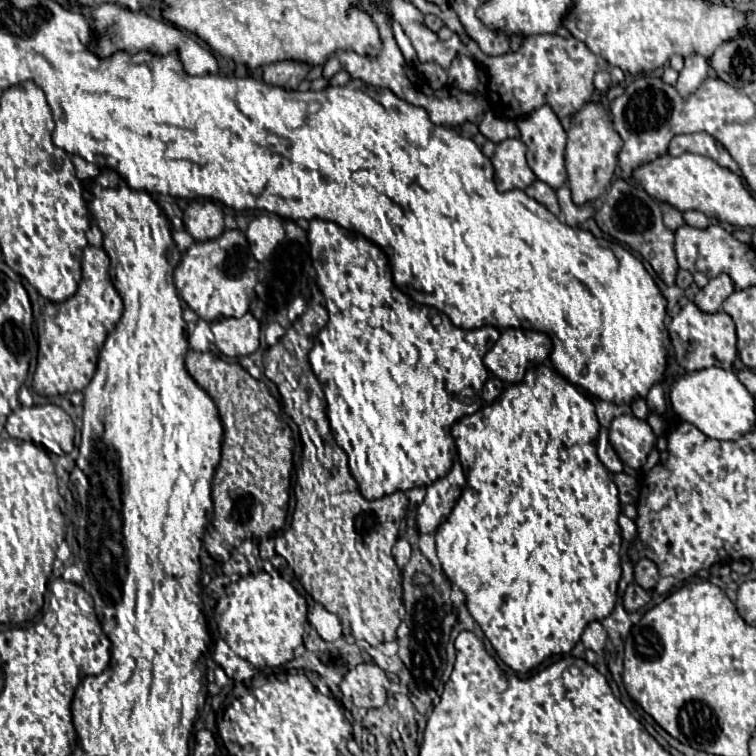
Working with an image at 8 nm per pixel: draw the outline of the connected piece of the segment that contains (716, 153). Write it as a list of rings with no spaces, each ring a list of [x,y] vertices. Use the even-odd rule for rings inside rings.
[[[691,133],[691,135],[675,135],[669,143],[669,153],[671,155],[681,155],[681,153],[699,153],[705,157],[711,157],[717,161],[721,167],[731,169],[733,173],[739,173],[737,163],[729,155],[729,151],[711,135],[707,133]]]

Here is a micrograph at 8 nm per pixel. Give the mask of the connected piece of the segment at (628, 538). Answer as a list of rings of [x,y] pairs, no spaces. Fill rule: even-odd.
[[[623,513],[618,518],[619,526],[621,527],[621,533],[623,540],[626,543],[631,543],[637,537],[637,528],[634,520],[628,518]]]

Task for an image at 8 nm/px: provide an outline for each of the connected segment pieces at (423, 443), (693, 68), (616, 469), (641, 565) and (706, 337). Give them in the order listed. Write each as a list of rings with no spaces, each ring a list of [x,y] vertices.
[[[311,219],[309,221],[309,229],[307,229],[307,239],[309,239],[309,247],[311,247],[311,259],[313,259],[313,267],[317,271],[317,285],[321,289],[321,293],[325,295],[325,307],[329,311],[329,321],[327,325],[319,331],[319,335],[315,337],[315,345],[309,353],[309,363],[313,367],[315,377],[319,379],[323,393],[325,393],[325,403],[327,403],[327,419],[331,423],[331,433],[335,437],[335,441],[339,443],[339,447],[345,449],[345,453],[349,455],[349,467],[351,473],[355,477],[355,481],[359,483],[361,495],[369,501],[373,499],[381,499],[385,495],[391,495],[395,491],[407,491],[413,487],[427,487],[433,481],[445,477],[451,471],[453,465],[453,451],[455,451],[455,441],[451,437],[451,425],[455,421],[459,421],[459,417],[471,415],[475,411],[479,411],[483,407],[483,399],[481,399],[481,389],[487,381],[487,367],[483,365],[483,357],[485,353],[491,349],[491,345],[495,345],[495,341],[499,339],[499,331],[491,325],[479,327],[479,329],[459,329],[455,327],[449,317],[433,307],[421,305],[421,303],[413,303],[413,299],[403,293],[395,283],[393,283],[393,273],[391,273],[391,265],[387,255],[371,241],[367,241],[361,233],[355,231],[347,231],[343,227],[339,227],[337,223],[331,221],[323,221],[323,219]]]
[[[691,55],[691,57],[685,59],[685,67],[679,73],[679,79],[677,79],[677,83],[673,87],[679,91],[679,95],[683,99],[687,99],[689,95],[693,95],[699,89],[699,85],[707,77],[709,77],[709,63],[707,63],[707,59],[701,57],[701,55]]]
[[[601,429],[599,433],[599,441],[597,441],[597,453],[599,453],[599,459],[603,461],[603,465],[611,471],[611,473],[621,473],[625,467],[621,463],[621,459],[617,457],[615,449],[609,445],[609,439],[607,439],[607,429]]]
[[[639,559],[635,563],[635,583],[643,589],[653,589],[659,581],[659,569],[651,559]]]
[[[687,303],[679,315],[673,317],[669,325],[669,337],[675,349],[677,363],[687,371],[699,371],[707,367],[721,367],[731,369],[733,361],[737,359],[737,335],[735,323],[725,313],[703,313],[697,309],[695,303]]]

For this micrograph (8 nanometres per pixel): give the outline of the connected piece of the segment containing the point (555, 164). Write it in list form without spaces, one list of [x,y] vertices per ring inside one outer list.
[[[543,105],[529,113],[527,117],[517,121],[517,127],[521,131],[521,141],[527,145],[527,163],[531,171],[537,175],[539,181],[551,185],[553,189],[559,189],[567,181],[567,171],[565,171],[565,145],[567,145],[567,135],[559,119],[555,117],[553,109]]]

